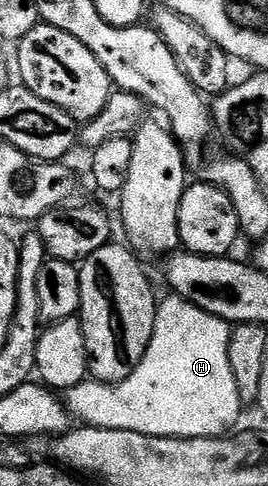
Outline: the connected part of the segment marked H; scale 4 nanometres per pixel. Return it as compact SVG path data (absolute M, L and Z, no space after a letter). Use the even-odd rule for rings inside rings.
M170 294L158 306L152 342L136 370L119 384L99 384L87 378L81 384L65 389L64 403L73 419L92 428L128 430L145 436L176 436L180 440L195 440L205 436L225 436L237 429L238 415L244 402L236 390L232 362L228 362L231 325L226 321L192 306L184 298Z

